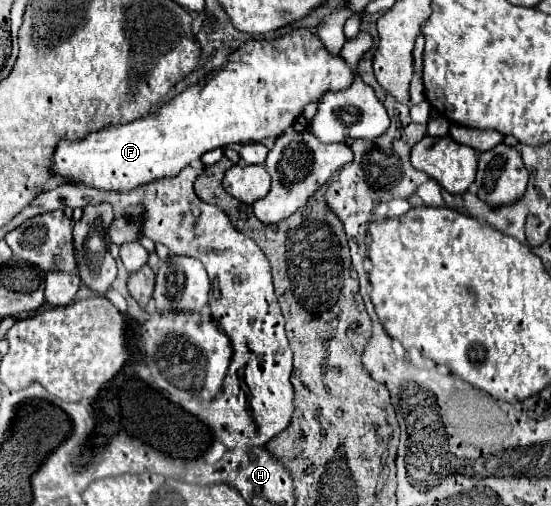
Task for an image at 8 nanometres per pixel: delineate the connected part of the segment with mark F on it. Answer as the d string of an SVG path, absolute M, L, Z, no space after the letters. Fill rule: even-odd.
M296 30L276 40L250 40L230 56L222 70L174 96L166 106L158 108L156 114L152 112L122 126L106 126L100 132L90 132L82 140L60 140L52 156L50 174L60 176L64 184L88 186L106 192L130 192L154 180L176 176L182 168L190 166L192 160L200 160L214 148L278 138L294 124L308 102L318 102L324 92L342 90L350 86L350 82L352 74L348 66L344 66L344 60L330 56L320 38L308 30Z

